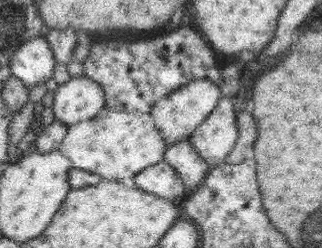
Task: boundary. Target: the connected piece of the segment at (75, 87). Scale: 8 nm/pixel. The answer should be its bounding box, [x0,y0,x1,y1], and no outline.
[54,76,106,127]

